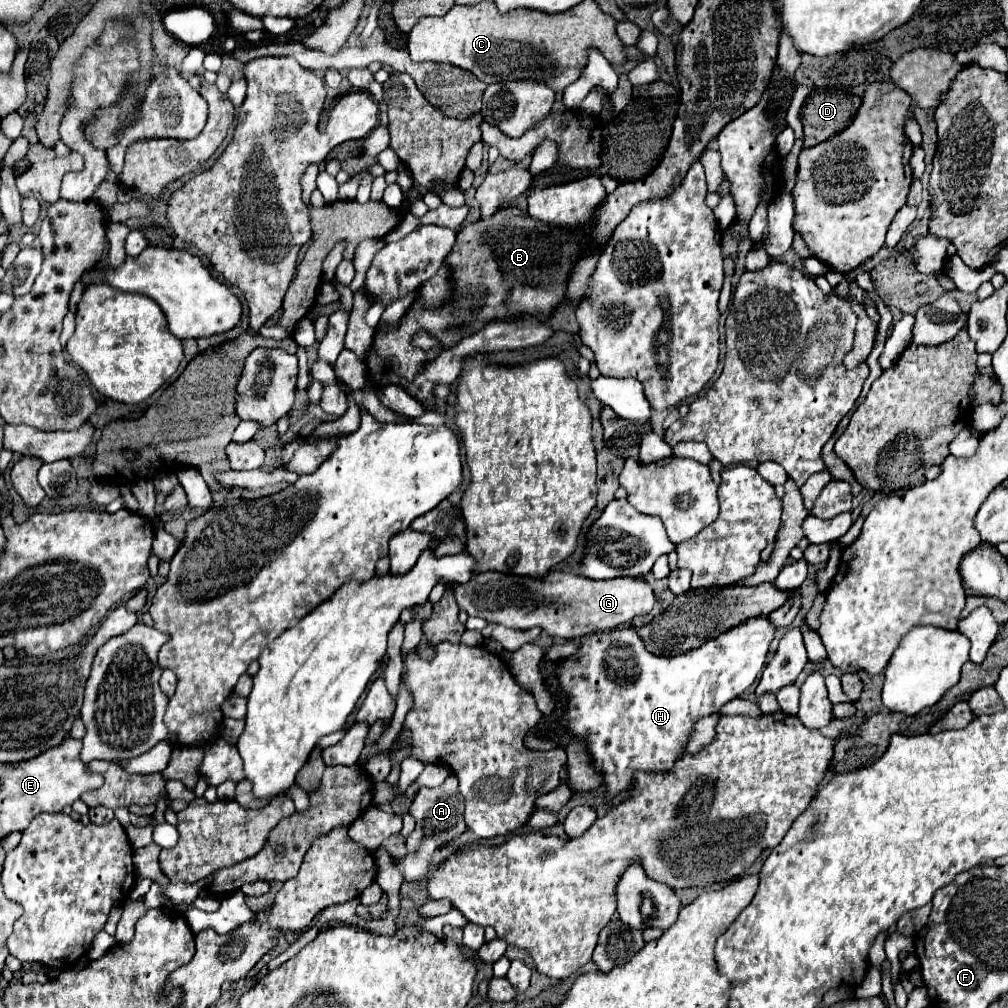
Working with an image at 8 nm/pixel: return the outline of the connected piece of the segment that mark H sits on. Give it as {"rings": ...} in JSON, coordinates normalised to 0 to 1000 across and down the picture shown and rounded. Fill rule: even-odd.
{"rings":[[[763,610],[745,612],[713,632],[697,638],[693,644],[670,652],[652,652],[642,648],[642,644],[638,644],[638,636],[634,636],[632,624],[576,632],[576,644],[568,652],[561,654],[555,664],[555,678],[564,688],[566,695],[557,721],[549,721],[545,729],[566,727],[570,731],[578,731],[584,739],[588,759],[600,769],[604,789],[610,791],[614,787],[624,787],[630,765],[666,763],[668,757],[678,749],[680,737],[688,725],[688,717],[693,711],[711,707],[719,697],[733,691],[733,688],[747,680],[751,668],[757,664],[767,632],[769,620],[765,618]]]}

